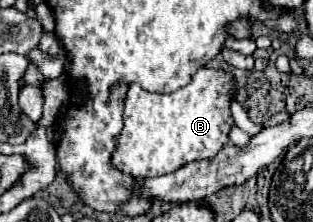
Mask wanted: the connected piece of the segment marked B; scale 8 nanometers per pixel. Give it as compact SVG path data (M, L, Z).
M199 68L187 86L171 94L153 94L143 90L139 84L131 84L125 96L125 126L119 134L119 146L113 152L113 166L135 178L155 178L161 174L175 172L189 162L209 160L217 156L217 152L225 146L229 130L233 126L233 118L229 112L229 96L233 96L233 80L225 72L209 68Z

